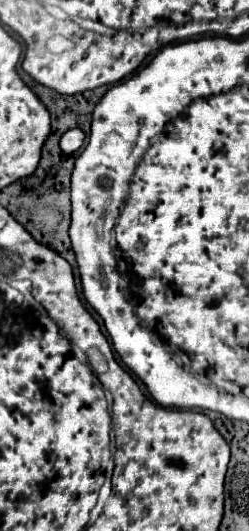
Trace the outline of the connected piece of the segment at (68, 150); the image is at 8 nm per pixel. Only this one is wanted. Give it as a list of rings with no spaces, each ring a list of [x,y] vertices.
[[[73,128],[73,130],[67,130],[67,132],[61,136],[59,146],[61,146],[61,150],[63,150],[65,154],[73,154],[73,152],[77,152],[77,150],[83,146],[83,140],[85,140],[83,130]]]

